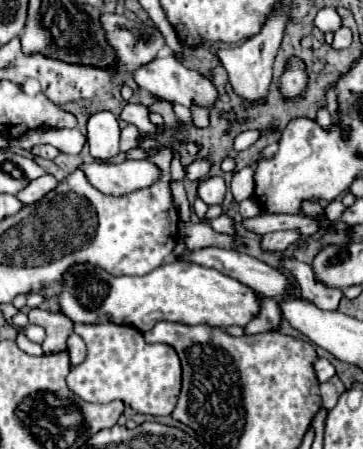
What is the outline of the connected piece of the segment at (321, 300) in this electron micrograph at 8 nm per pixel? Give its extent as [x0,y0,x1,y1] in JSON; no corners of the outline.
[285,258,343,310]

